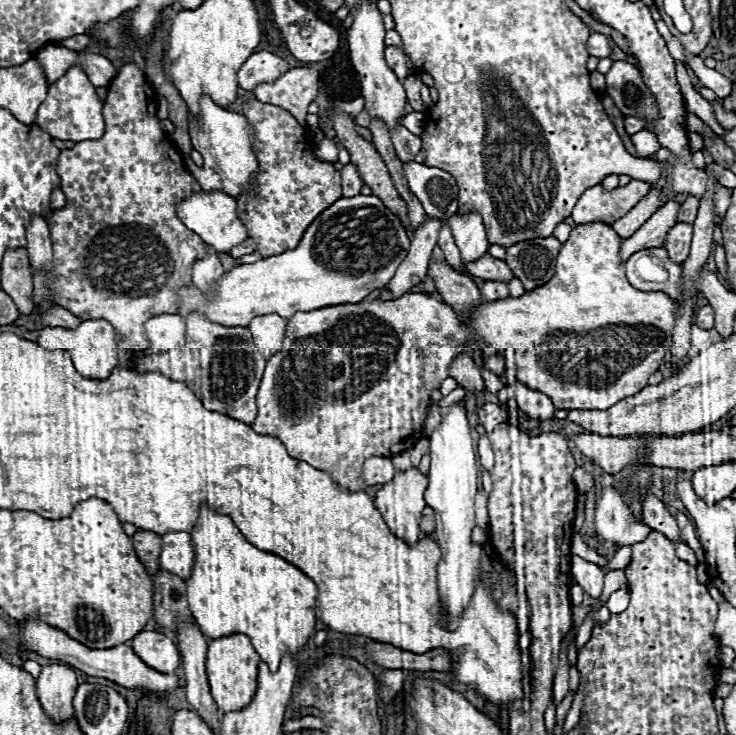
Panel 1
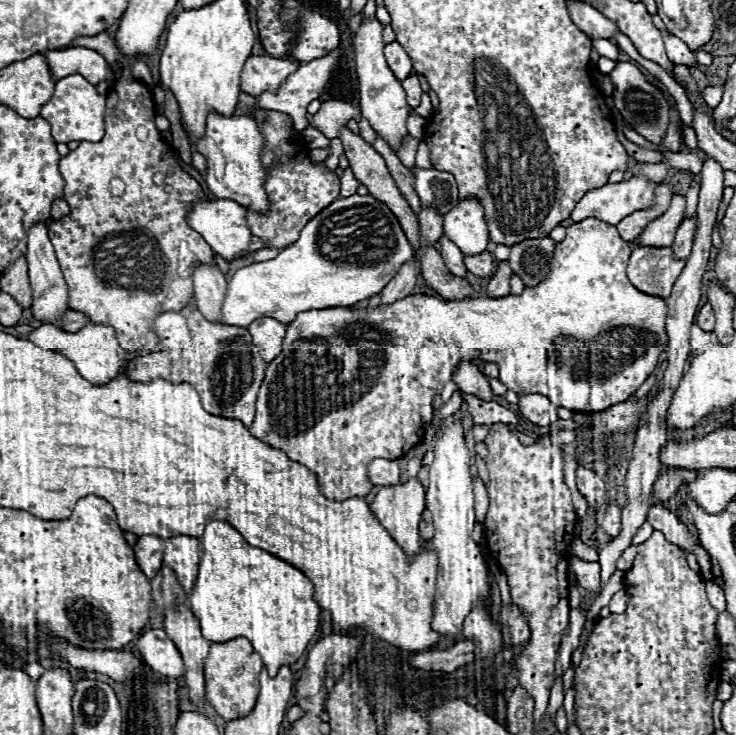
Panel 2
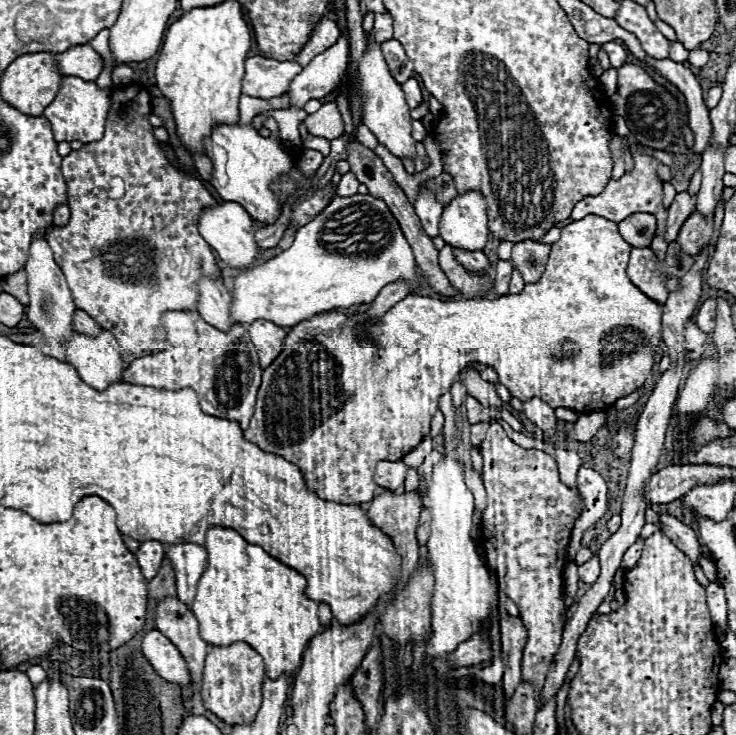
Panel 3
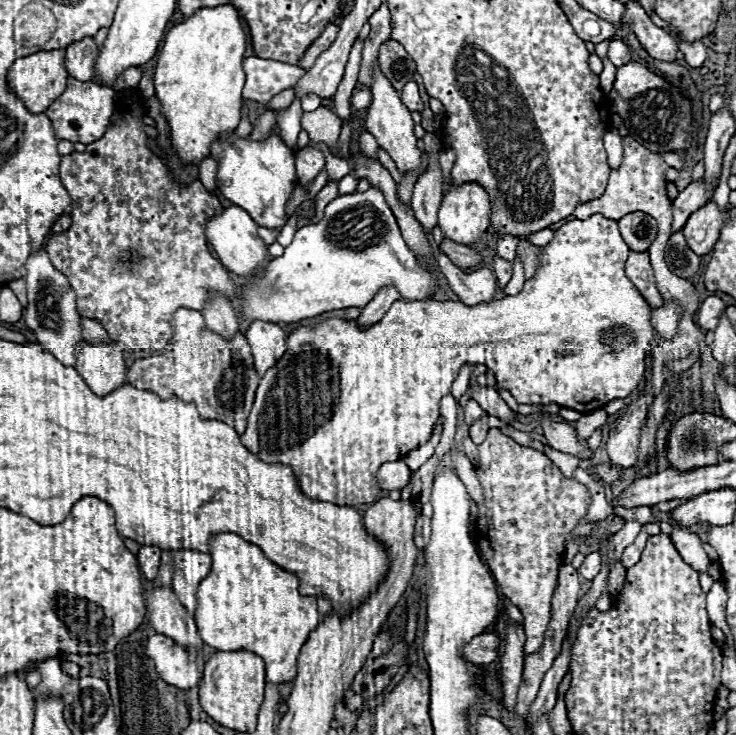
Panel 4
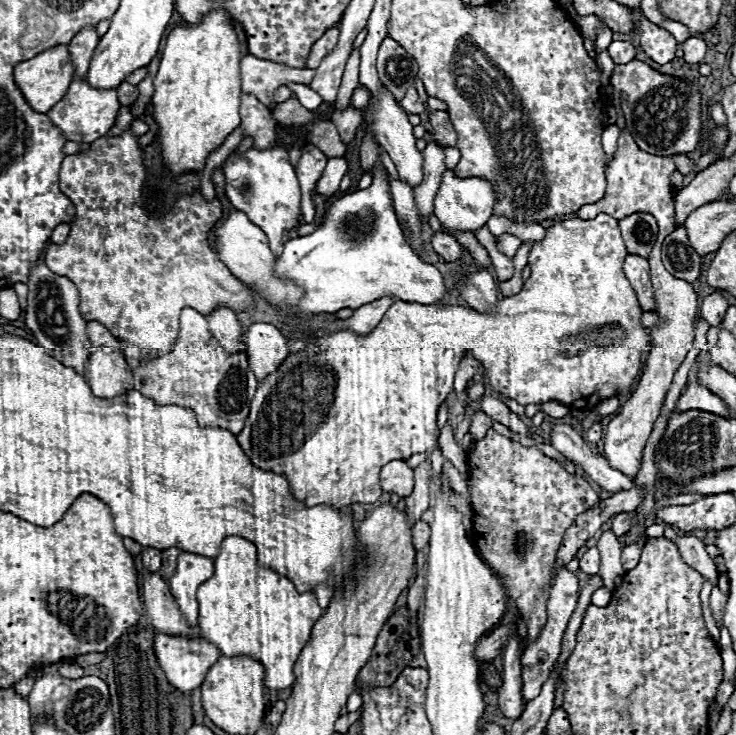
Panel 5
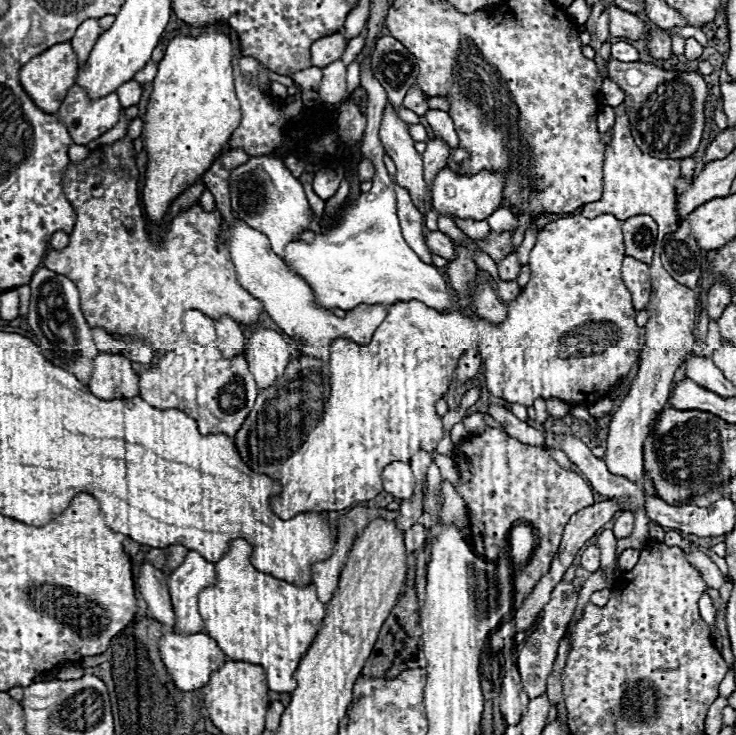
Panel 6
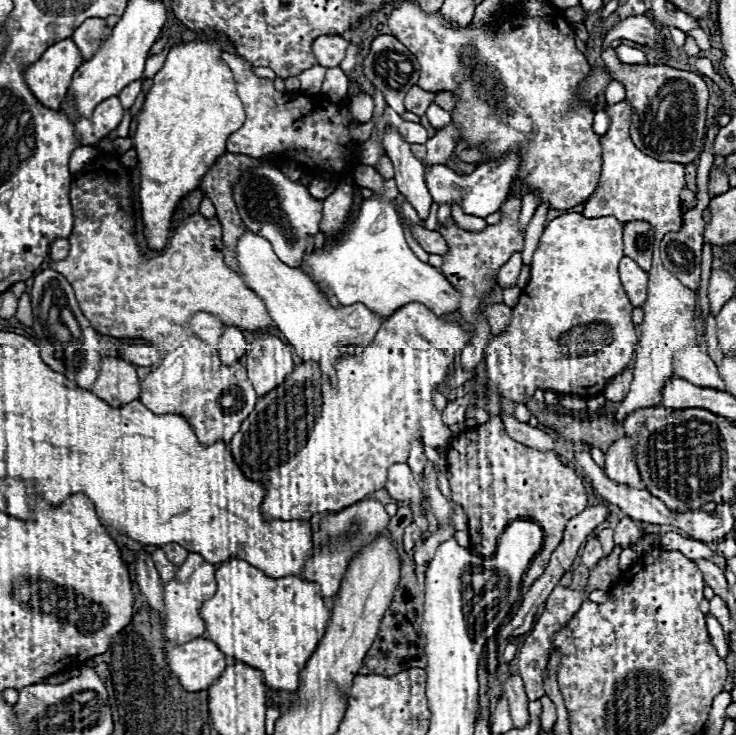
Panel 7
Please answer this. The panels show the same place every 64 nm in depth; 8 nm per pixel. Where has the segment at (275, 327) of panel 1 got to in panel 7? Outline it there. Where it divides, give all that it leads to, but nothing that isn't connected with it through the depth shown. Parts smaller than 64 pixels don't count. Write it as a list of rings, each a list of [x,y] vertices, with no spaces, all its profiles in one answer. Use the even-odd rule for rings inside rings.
[[[264,336],[250,346],[246,354],[248,378],[258,396],[274,390],[292,372],[294,362],[290,348],[278,336]]]

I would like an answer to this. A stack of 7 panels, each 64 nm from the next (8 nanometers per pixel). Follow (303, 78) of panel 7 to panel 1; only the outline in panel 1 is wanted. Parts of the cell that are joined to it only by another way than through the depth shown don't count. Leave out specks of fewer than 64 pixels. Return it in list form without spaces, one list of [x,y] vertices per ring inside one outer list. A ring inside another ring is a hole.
[[[254,52],[238,70],[238,84],[244,90],[252,90],[260,82],[274,82],[280,74],[288,72],[288,64],[272,52]]]

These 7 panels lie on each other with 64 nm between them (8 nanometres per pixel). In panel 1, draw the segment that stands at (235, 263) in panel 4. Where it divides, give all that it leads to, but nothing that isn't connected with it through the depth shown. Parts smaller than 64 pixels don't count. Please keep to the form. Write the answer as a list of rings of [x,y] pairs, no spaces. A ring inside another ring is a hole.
[[[200,190],[190,194],[182,202],[178,202],[178,216],[192,232],[202,236],[202,240],[208,246],[212,246],[216,252],[222,252],[222,254],[228,254],[234,246],[242,244],[248,238],[246,228],[236,214],[236,200],[216,190]]]

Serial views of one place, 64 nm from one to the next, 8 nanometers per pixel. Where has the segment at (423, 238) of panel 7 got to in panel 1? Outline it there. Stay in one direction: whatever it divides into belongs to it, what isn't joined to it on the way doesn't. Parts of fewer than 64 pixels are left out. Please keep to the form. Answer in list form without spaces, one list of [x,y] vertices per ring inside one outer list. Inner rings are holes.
[[[484,254],[480,260],[470,262],[466,270],[482,280],[500,280],[500,282],[510,282],[514,278],[512,270],[504,260],[496,260],[490,254]]]

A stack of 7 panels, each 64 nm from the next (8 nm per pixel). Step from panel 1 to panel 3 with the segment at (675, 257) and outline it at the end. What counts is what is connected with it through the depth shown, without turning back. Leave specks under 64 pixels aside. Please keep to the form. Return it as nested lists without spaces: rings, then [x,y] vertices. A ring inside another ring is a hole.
[[[694,212],[686,222],[684,226],[680,228],[678,232],[678,238],[676,242],[680,242],[680,248],[686,252],[686,254],[696,254],[700,252],[700,248],[704,244],[708,244],[712,236],[712,218],[706,220],[702,214]]]

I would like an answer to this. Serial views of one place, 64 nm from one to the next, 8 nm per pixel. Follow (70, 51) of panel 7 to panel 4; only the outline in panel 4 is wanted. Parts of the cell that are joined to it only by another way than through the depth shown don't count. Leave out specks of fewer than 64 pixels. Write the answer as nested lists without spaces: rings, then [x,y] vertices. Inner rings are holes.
[[[50,50],[50,52],[36,52],[24,58],[18,58],[10,72],[8,72],[8,88],[10,92],[22,100],[28,112],[42,114],[62,92],[66,86],[66,66],[64,66],[64,50]]]

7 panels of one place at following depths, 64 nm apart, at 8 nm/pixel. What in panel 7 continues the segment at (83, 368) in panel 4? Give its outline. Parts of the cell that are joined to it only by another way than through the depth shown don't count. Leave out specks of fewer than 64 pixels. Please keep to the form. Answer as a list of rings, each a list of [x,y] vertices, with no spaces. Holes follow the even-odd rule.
[[[102,356],[92,392],[110,406],[122,406],[140,398],[140,380],[130,362],[116,356]]]

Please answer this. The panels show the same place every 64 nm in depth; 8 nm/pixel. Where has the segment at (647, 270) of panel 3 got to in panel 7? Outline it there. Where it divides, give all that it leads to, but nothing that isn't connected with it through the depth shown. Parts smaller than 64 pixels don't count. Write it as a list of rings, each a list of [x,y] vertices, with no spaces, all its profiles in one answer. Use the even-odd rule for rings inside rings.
[[[622,258],[620,260],[620,280],[624,290],[628,292],[628,298],[634,308],[640,308],[646,302],[646,290],[648,290],[648,272],[644,272],[634,260]]]

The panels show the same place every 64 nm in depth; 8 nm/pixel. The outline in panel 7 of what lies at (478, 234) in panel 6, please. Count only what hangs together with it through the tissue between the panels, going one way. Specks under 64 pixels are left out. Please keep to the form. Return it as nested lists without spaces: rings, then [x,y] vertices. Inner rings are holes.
[[[452,206],[452,220],[462,228],[462,230],[484,230],[488,224],[482,220],[482,218],[476,218],[476,216],[468,216],[462,212],[460,206]]]

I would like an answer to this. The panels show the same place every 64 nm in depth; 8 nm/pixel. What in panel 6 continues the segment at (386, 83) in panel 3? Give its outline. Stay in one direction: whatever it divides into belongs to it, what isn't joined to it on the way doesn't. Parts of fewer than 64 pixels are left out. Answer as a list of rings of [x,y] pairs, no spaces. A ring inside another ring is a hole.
[[[386,102],[382,124],[380,124],[380,140],[386,154],[396,164],[396,182],[404,186],[414,204],[422,214],[430,210],[430,198],[426,196],[426,182],[422,174],[422,156],[414,148],[414,140],[408,132],[408,124],[398,118],[398,112],[390,102]]]

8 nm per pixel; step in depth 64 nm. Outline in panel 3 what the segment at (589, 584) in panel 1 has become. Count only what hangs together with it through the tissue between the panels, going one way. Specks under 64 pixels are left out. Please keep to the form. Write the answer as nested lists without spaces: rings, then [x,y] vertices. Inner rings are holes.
[[[594,556],[592,560],[588,560],[588,562],[584,562],[582,566],[578,566],[578,574],[580,574],[580,580],[582,580],[584,584],[592,584],[592,582],[596,582],[596,578],[598,578],[598,574],[600,574],[598,558]]]

